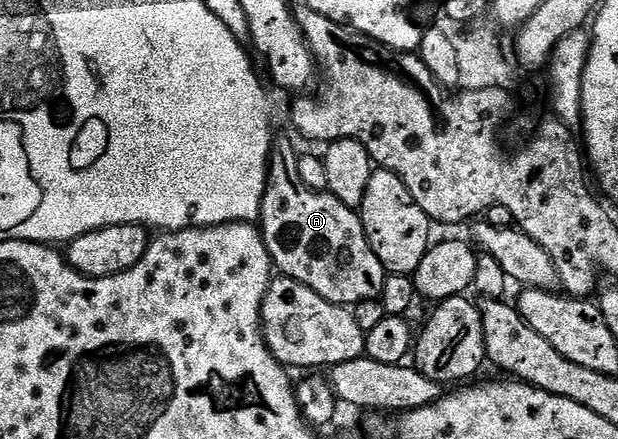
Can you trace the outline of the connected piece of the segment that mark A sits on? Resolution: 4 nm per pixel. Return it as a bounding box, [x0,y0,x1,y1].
[258,136,386,307]

